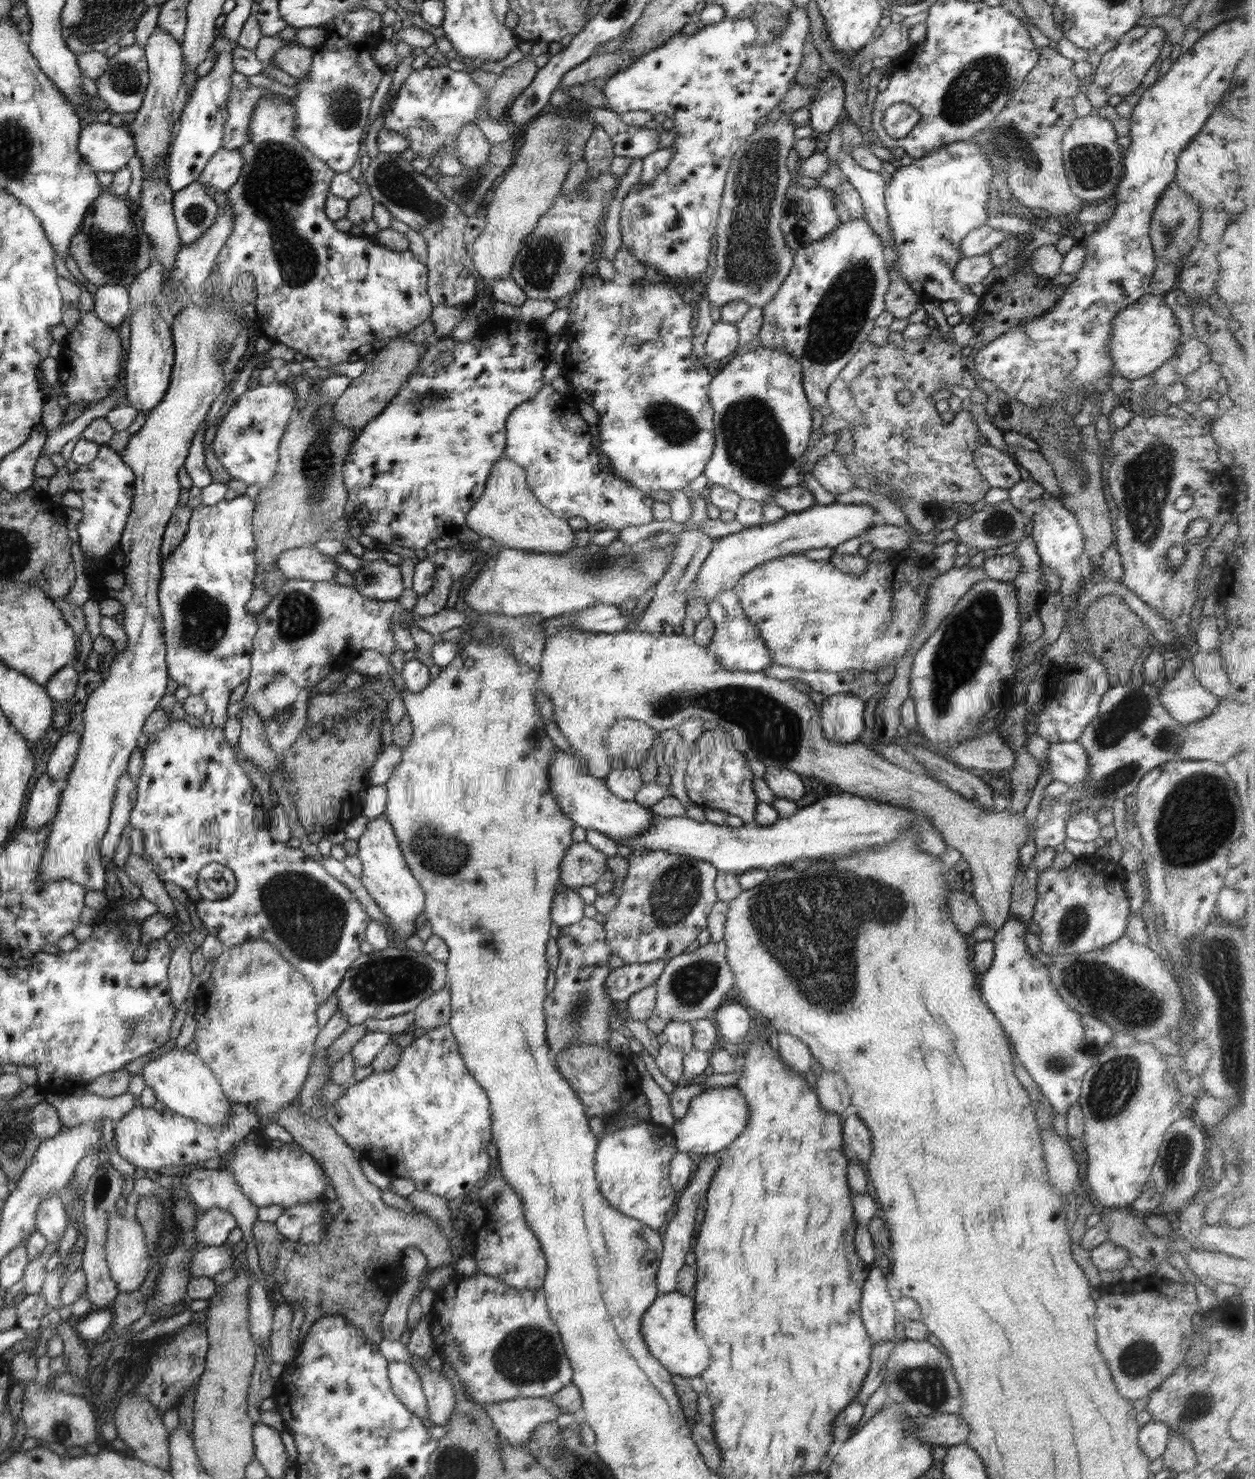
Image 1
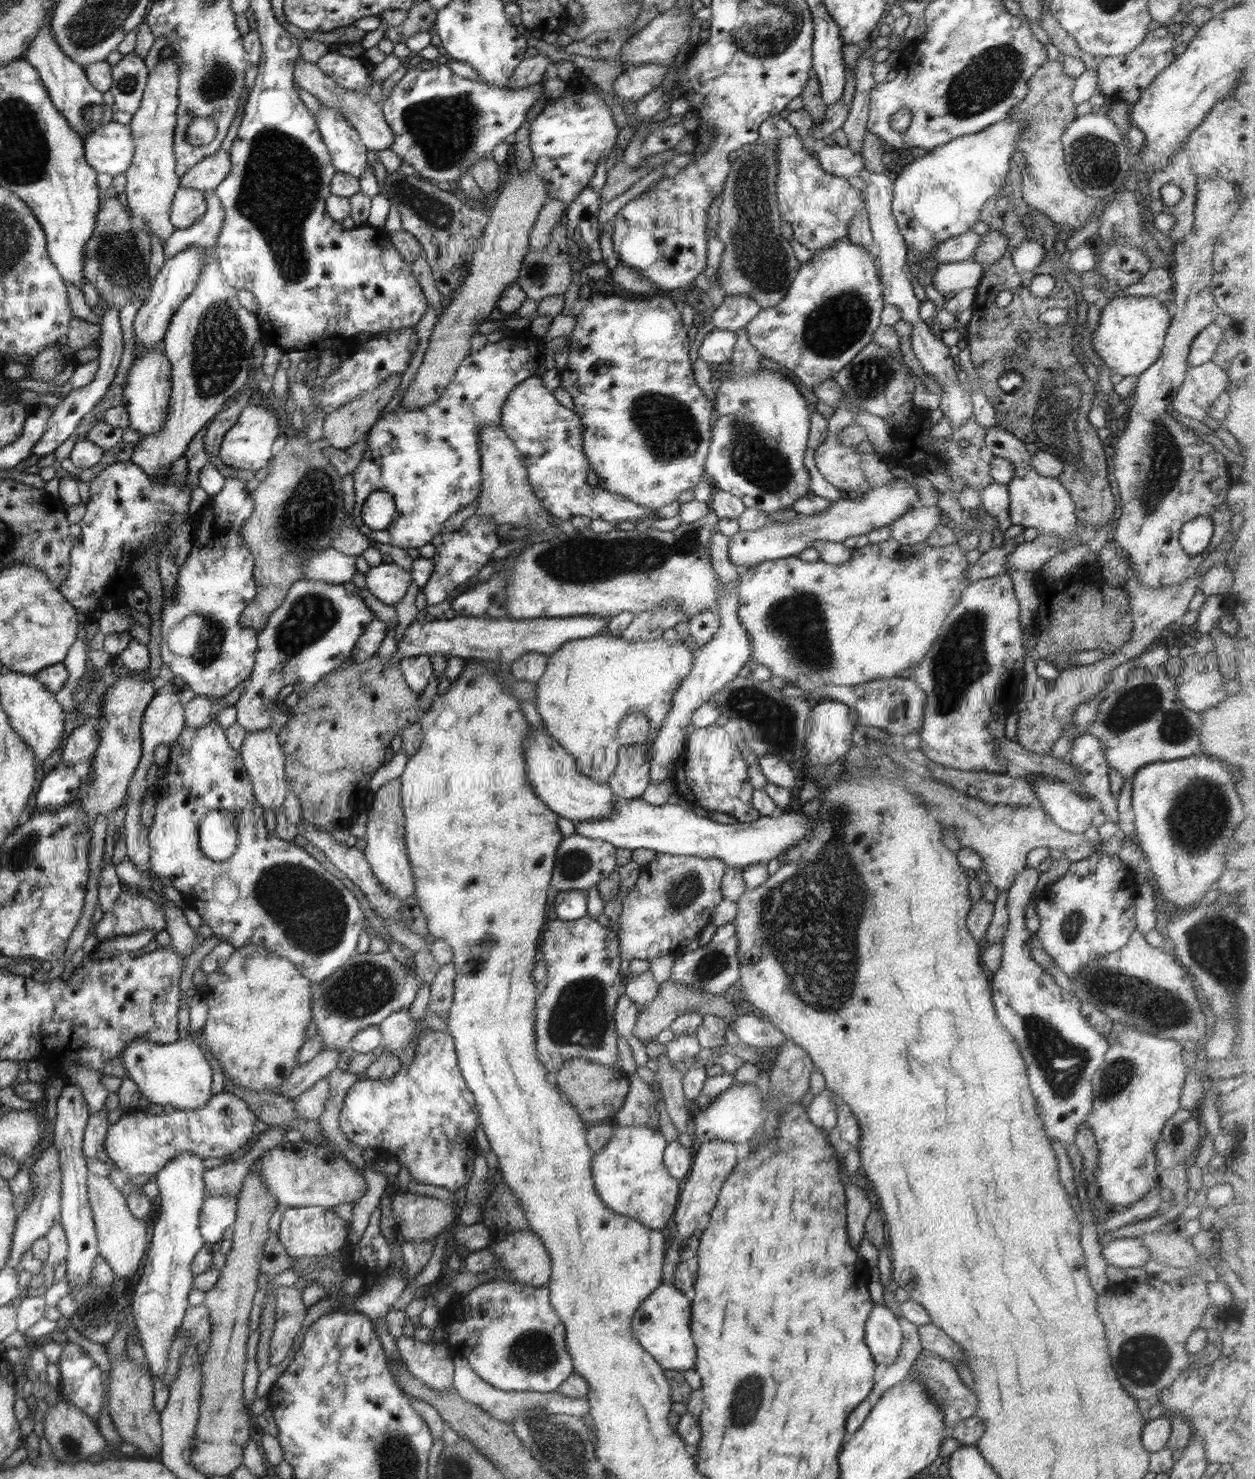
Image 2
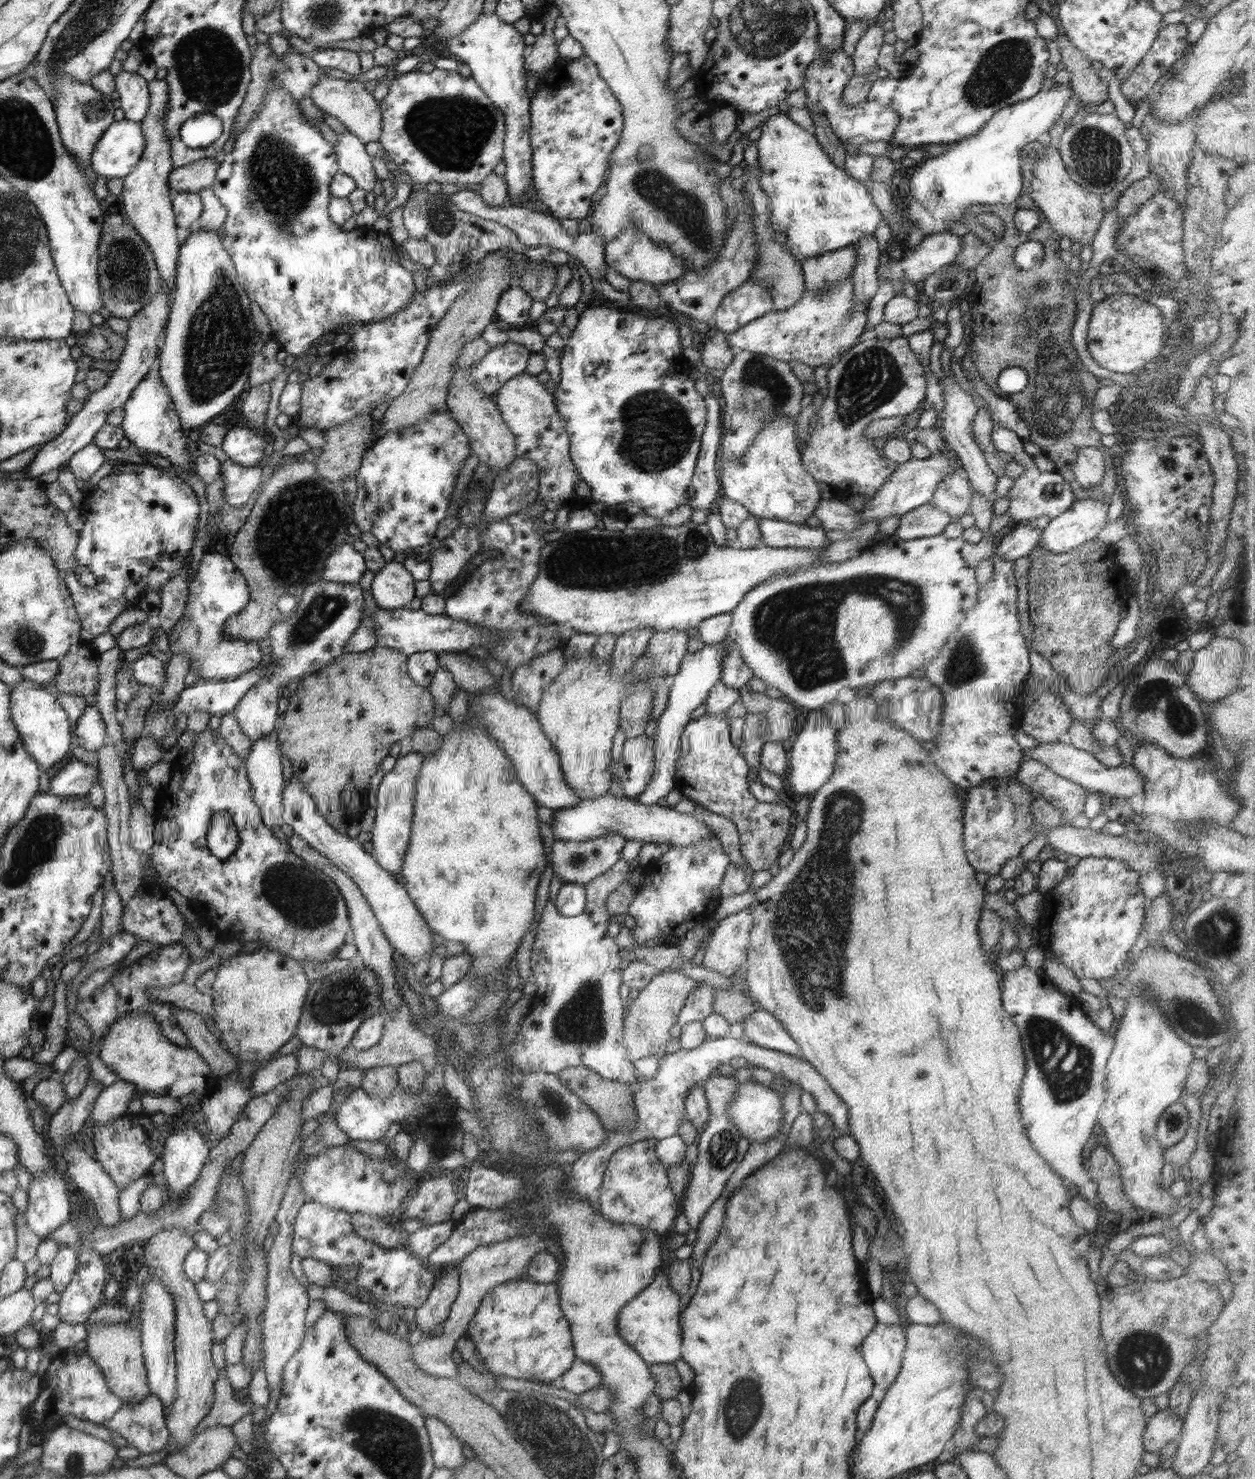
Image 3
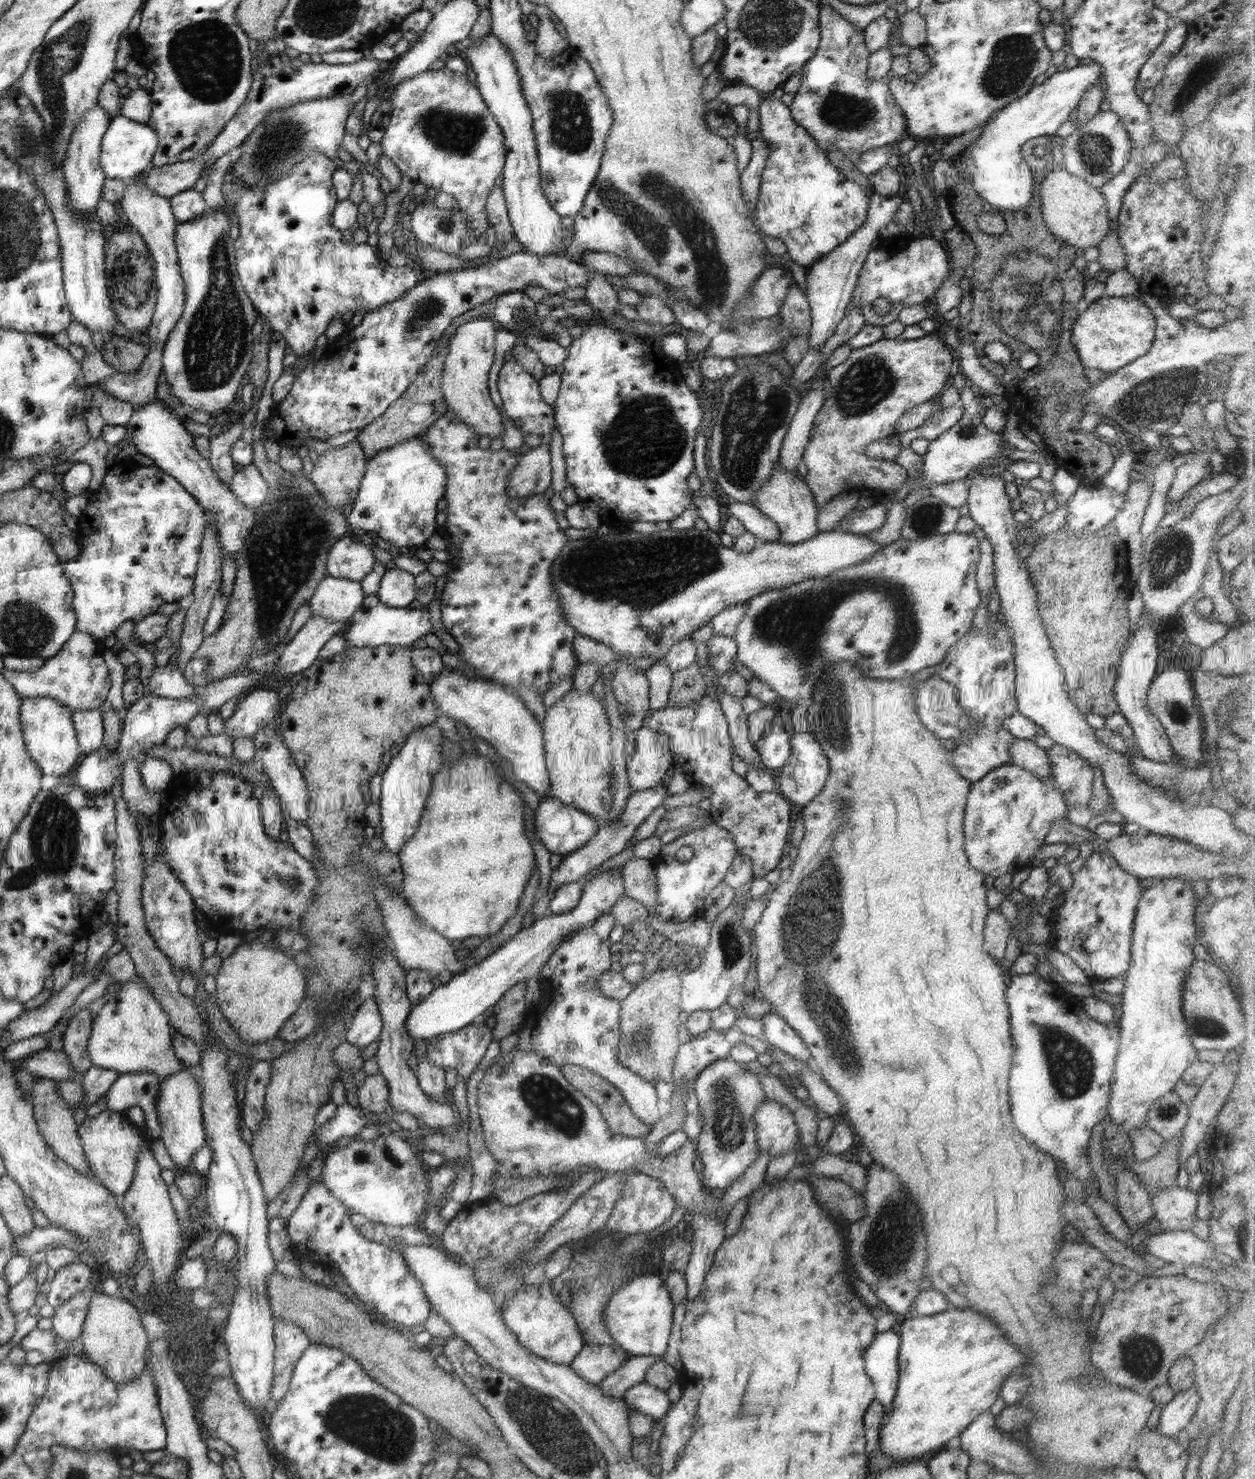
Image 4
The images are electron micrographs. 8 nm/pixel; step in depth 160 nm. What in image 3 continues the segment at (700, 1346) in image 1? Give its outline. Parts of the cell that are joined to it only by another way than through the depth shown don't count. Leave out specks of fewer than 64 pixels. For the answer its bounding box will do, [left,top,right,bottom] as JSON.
[617,1275,681,1365]

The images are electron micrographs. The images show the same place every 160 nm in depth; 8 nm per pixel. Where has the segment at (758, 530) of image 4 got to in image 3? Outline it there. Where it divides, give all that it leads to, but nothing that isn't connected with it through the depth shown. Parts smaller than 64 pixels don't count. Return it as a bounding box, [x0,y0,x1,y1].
[757,517,830,548]

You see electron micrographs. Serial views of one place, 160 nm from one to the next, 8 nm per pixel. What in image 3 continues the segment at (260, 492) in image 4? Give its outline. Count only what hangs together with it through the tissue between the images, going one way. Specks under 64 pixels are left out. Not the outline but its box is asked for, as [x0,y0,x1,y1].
[221,460,262,506]

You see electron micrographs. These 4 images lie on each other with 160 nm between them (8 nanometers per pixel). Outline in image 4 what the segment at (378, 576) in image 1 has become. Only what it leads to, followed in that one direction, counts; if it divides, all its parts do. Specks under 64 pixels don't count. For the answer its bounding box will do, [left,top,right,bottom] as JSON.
[376,567,414,608]

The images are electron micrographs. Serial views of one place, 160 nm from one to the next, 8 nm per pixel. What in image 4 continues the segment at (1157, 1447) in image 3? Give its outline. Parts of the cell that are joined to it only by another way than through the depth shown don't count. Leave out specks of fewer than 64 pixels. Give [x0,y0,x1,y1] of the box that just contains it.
[1155,1384,1200,1438]

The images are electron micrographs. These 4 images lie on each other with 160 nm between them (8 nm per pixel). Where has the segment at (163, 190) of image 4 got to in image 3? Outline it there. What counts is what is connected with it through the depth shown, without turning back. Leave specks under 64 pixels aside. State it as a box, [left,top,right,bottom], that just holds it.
[170,157,220,193]

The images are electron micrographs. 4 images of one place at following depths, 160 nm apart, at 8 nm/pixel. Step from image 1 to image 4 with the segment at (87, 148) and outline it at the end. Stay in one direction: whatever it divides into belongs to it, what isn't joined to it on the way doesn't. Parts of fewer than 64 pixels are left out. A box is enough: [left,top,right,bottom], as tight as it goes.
[99,115,159,182]

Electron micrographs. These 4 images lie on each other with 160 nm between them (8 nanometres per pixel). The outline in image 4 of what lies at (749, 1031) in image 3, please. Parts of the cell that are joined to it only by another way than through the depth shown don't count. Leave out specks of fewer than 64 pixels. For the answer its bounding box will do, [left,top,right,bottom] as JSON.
[762,1013,812,1063]

